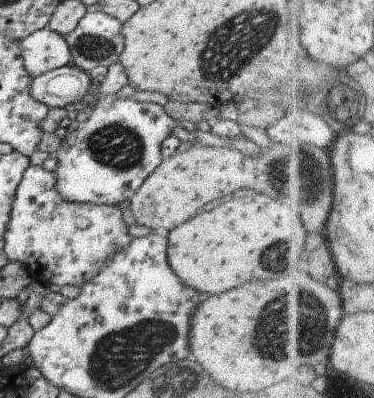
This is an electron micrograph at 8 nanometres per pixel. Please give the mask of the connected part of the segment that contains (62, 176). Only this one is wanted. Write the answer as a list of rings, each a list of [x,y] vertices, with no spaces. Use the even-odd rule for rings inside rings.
[[[116,94],[106,95],[106,97],[99,97],[96,99],[96,103],[92,106],[92,111],[88,108],[88,119],[86,121],[80,122],[78,127],[66,135],[66,139],[61,140],[60,145],[58,145],[56,155],[58,159],[58,167],[54,171],[56,175],[56,189],[60,193],[60,197],[64,201],[70,201],[70,203],[92,203],[92,205],[117,205],[124,201],[128,201],[134,197],[134,193],[140,189],[140,186],[146,178],[162,163],[163,157],[160,153],[160,145],[164,139],[166,139],[174,127],[178,124],[175,120],[164,111],[164,108],[158,104],[153,103],[142,103],[140,101],[132,101],[132,99],[127,99],[127,97],[116,97]]]

